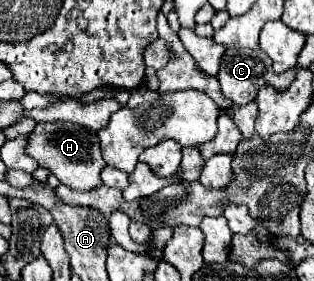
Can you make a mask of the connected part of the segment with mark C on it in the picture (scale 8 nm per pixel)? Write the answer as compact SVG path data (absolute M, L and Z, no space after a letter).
M227 49L225 55L221 57L221 69L219 69L219 83L223 95L233 103L233 105L247 105L255 101L259 89L263 85L273 85L275 89L285 89L293 81L293 69L281 75L275 75L271 69L269 57L261 49Z

